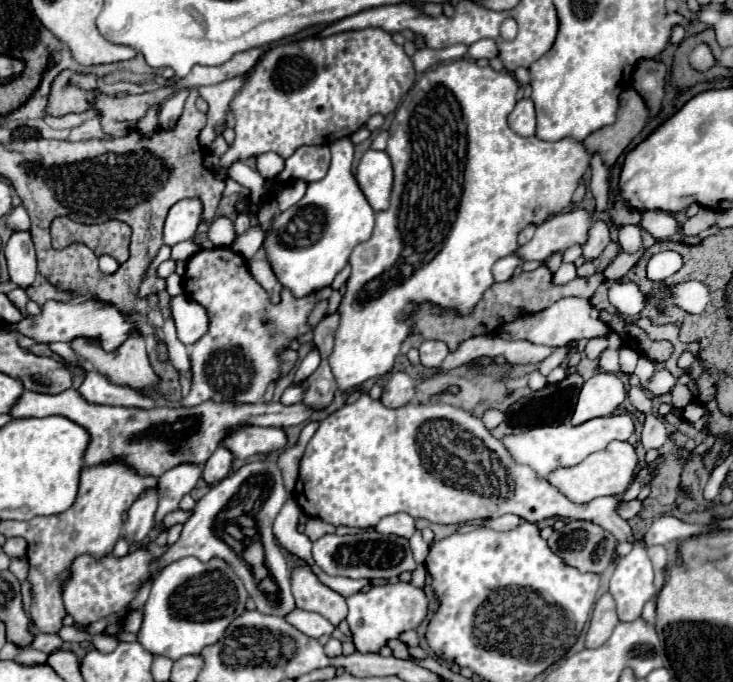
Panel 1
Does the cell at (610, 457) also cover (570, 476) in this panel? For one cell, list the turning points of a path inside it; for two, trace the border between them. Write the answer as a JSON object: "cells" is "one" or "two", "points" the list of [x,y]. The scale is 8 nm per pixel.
{"cells":"one","points":[[590,469]]}

